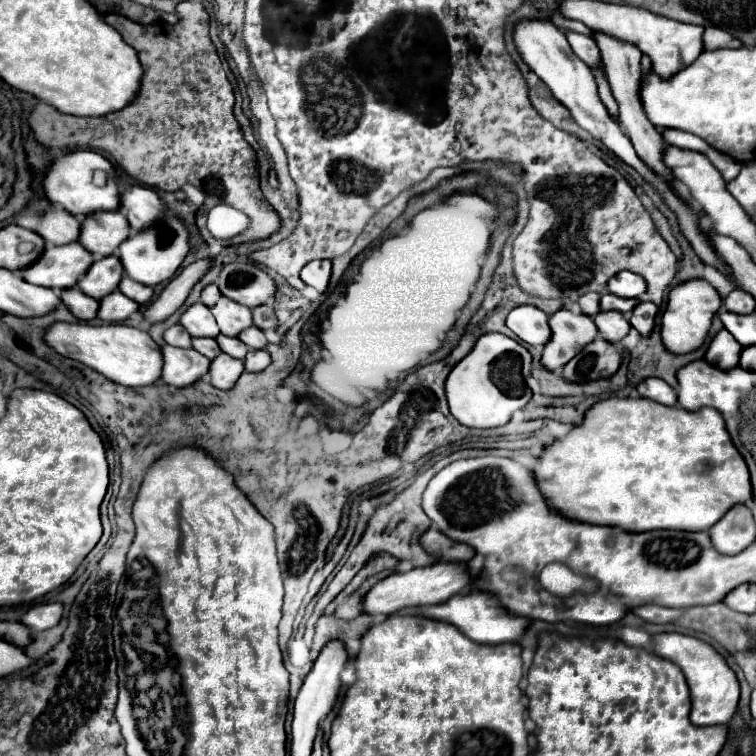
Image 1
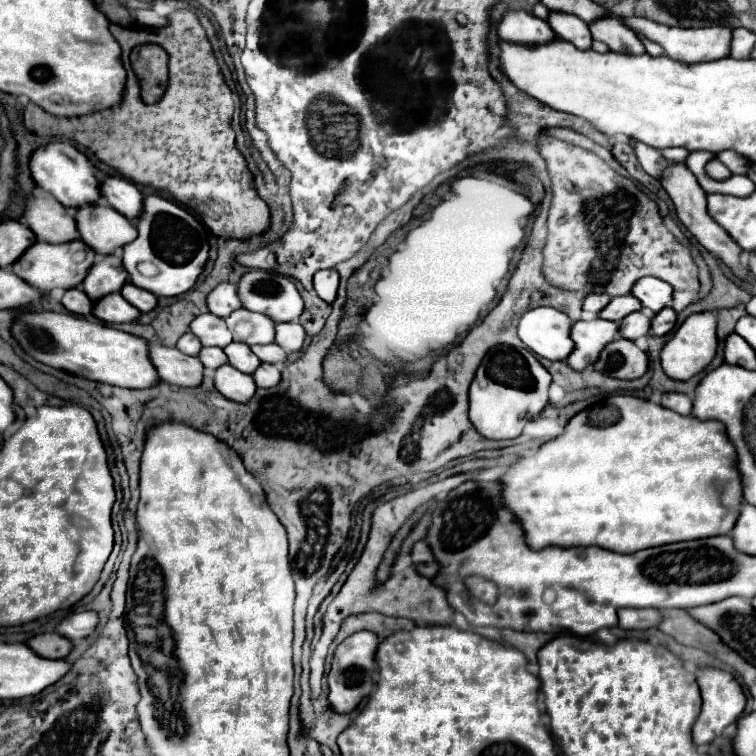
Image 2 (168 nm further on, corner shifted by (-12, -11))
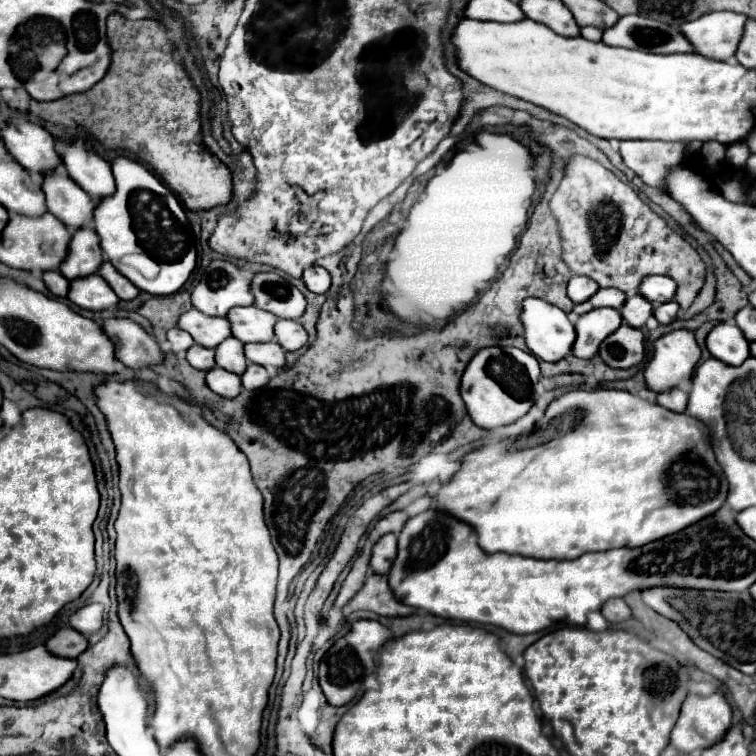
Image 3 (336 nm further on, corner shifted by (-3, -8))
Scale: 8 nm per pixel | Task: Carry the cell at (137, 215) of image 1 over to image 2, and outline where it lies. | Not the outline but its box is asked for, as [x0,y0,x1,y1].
[100,177,144,221]

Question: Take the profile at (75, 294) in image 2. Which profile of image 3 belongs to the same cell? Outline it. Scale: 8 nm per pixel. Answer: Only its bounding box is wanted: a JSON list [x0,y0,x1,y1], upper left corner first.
[43,272,69,296]

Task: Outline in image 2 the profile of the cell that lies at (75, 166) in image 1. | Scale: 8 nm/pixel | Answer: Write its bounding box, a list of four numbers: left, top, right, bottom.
[30,143,102,209]

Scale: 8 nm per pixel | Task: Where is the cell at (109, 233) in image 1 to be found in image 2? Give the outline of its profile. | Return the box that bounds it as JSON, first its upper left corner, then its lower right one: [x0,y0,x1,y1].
[74,201,136,257]

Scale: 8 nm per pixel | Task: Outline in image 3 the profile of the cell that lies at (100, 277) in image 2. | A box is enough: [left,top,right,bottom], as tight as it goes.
[59,228,103,280]

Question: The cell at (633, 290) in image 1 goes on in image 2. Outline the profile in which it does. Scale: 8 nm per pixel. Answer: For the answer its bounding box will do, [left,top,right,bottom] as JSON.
[632,277,672,313]

